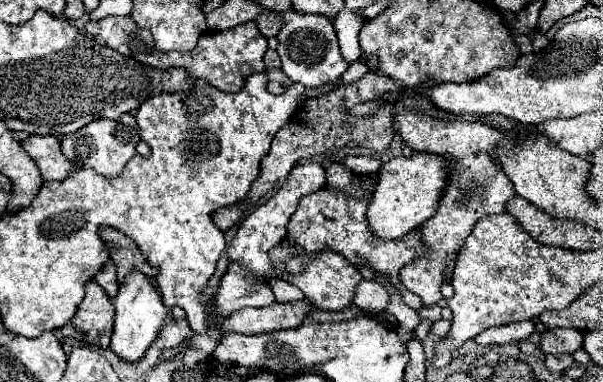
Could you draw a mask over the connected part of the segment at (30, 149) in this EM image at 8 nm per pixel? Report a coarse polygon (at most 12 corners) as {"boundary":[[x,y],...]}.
{"boundary":[[30,136],[24,150],[42,180],[66,180],[76,166],[56,136]]}

